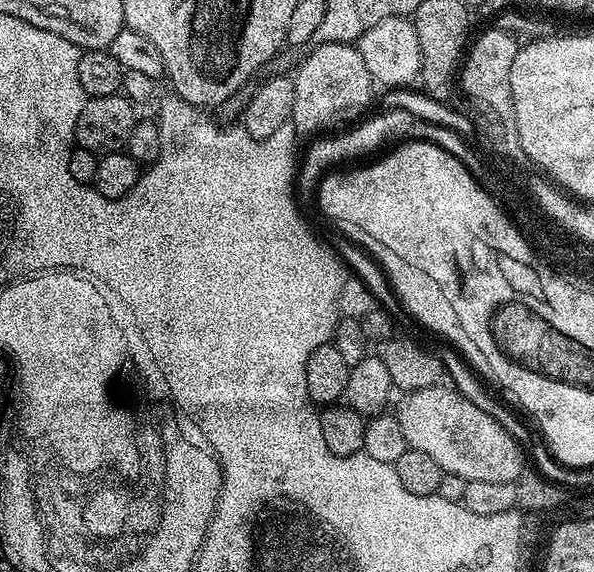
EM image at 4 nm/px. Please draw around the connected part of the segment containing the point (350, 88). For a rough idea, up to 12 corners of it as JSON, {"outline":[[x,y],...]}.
{"outline":[[322,43],[292,77],[302,137],[355,118],[373,77],[357,46]]}

